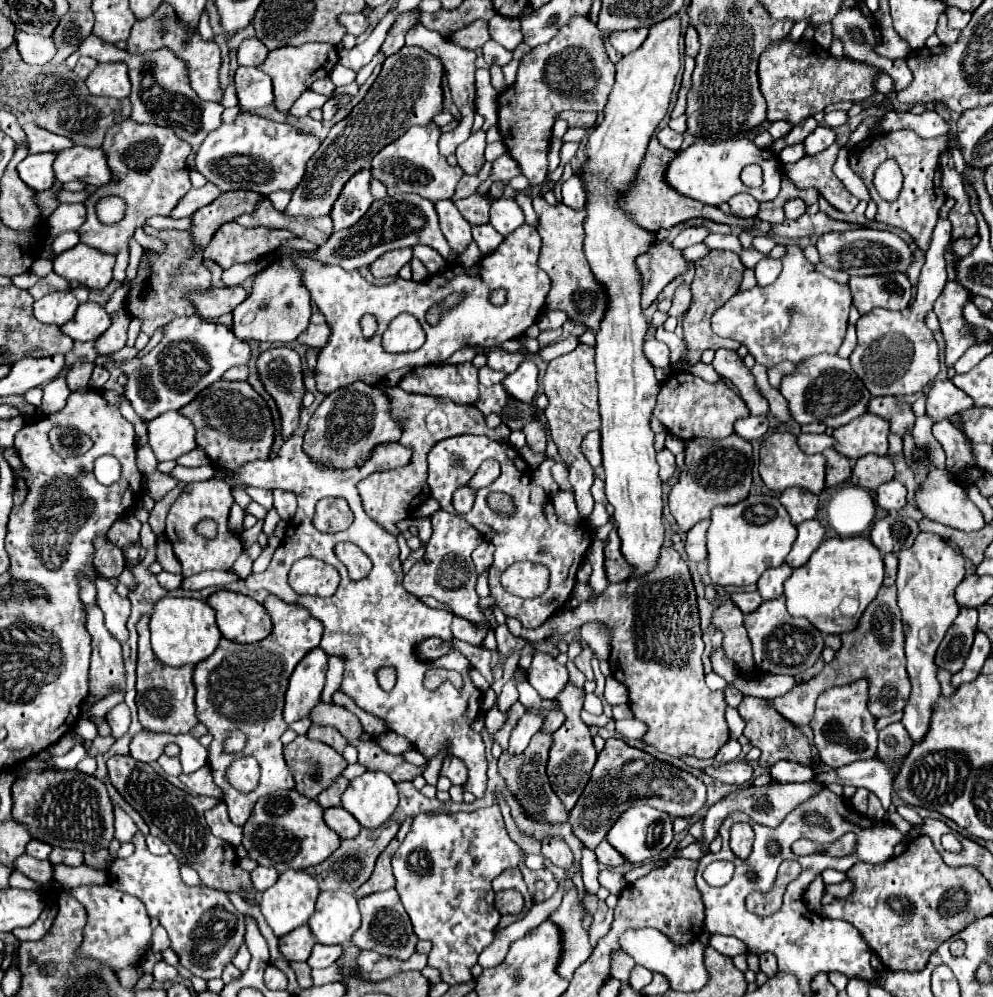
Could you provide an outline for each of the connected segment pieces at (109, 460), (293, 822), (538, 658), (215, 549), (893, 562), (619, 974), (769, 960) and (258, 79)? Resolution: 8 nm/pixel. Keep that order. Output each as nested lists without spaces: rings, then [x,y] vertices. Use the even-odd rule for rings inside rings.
[[[104,455],[94,462],[93,473],[99,483],[108,486],[120,478],[121,464],[113,456]]]
[[[295,789],[261,797],[243,825],[243,847],[247,849],[249,859],[257,861],[261,867],[275,869],[277,873],[319,865],[339,847],[339,841],[341,839],[325,825],[319,803],[295,793]]]
[[[537,653],[527,669],[527,681],[543,699],[555,699],[567,685],[567,668],[557,663],[554,657]]]
[[[209,479],[209,481],[201,481],[201,483],[189,483],[181,491],[177,501],[171,505],[169,515],[167,515],[165,533],[167,533],[167,537],[169,537],[169,541],[173,545],[173,553],[181,561],[185,577],[191,577],[191,575],[207,571],[207,569],[223,569],[223,571],[227,571],[227,569],[231,569],[231,565],[239,557],[241,539],[237,539],[237,535],[233,535],[229,531],[229,527],[227,527],[227,517],[229,517],[231,505],[233,505],[231,487],[225,481],[219,481],[219,479]],[[203,517],[211,517],[219,525],[219,533],[217,533],[217,537],[213,541],[209,541],[209,539],[195,533],[195,523],[201,521]]]
[[[887,553],[883,557],[885,561],[885,579],[883,585],[893,585],[895,583],[895,575],[897,575],[897,555],[895,553]]]
[[[617,949],[613,955],[611,955],[611,975],[619,981],[627,981],[629,979],[629,973],[633,969],[635,961],[631,961],[631,957],[627,957],[627,953],[623,953],[621,949]]]
[[[761,953],[759,955],[759,967],[767,977],[773,977],[777,973],[777,959],[773,953]]]
[[[237,67],[235,89],[241,109],[255,111],[273,103],[271,77],[257,67]]]

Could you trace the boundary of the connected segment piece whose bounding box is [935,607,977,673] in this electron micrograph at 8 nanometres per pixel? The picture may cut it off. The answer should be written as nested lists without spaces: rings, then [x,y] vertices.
[[[961,607],[957,619],[949,627],[949,631],[945,633],[945,637],[937,649],[935,663],[939,669],[957,673],[963,667],[963,661],[973,643],[975,625],[977,625],[977,609]]]

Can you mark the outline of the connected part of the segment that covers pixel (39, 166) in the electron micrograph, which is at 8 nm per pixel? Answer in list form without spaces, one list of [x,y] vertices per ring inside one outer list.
[[[53,153],[27,155],[27,157],[19,163],[17,169],[19,169],[21,179],[23,179],[33,191],[43,191],[43,189],[51,189],[51,185],[55,183],[53,161],[55,161],[55,155],[53,155]]]

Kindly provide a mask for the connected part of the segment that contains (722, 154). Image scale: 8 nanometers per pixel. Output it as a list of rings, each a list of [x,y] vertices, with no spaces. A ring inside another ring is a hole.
[[[747,137],[725,140],[700,139],[685,151],[677,153],[677,157],[665,169],[665,181],[671,189],[681,195],[717,207],[721,203],[727,203],[737,193],[749,193],[757,201],[773,201],[773,197],[779,193],[779,173],[779,159],[769,149],[755,147],[755,143]],[[749,163],[757,163],[763,169],[763,185],[759,189],[745,187],[739,179],[741,169]]]

